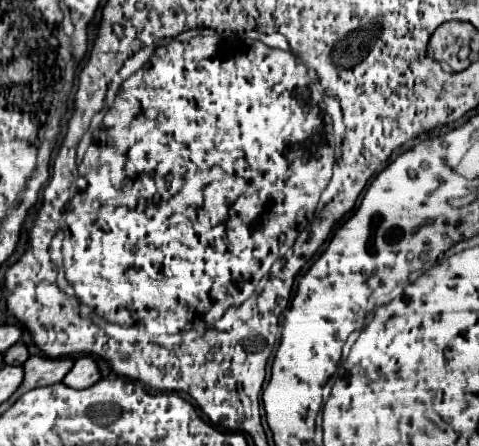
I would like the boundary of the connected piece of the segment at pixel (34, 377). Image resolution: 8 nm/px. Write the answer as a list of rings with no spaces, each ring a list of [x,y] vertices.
[[[29,357],[25,363],[23,363],[23,369],[25,369],[25,379],[21,383],[21,387],[17,389],[17,393],[9,399],[9,403],[17,401],[23,393],[35,389],[35,387],[45,387],[45,385],[53,385],[53,383],[59,383],[63,381],[63,377],[71,371],[71,365],[75,363],[75,359],[71,357]]]

